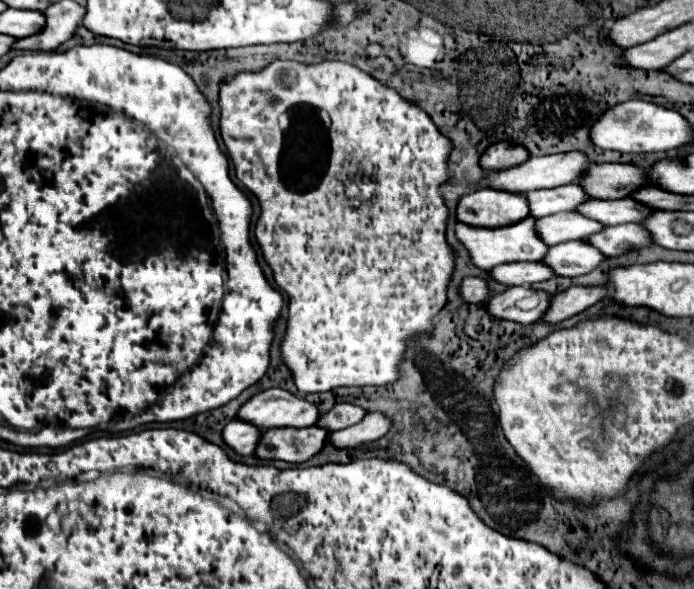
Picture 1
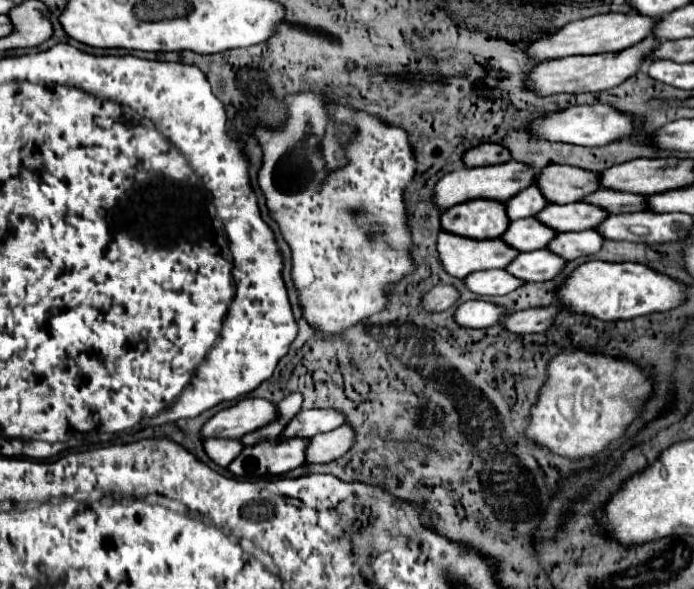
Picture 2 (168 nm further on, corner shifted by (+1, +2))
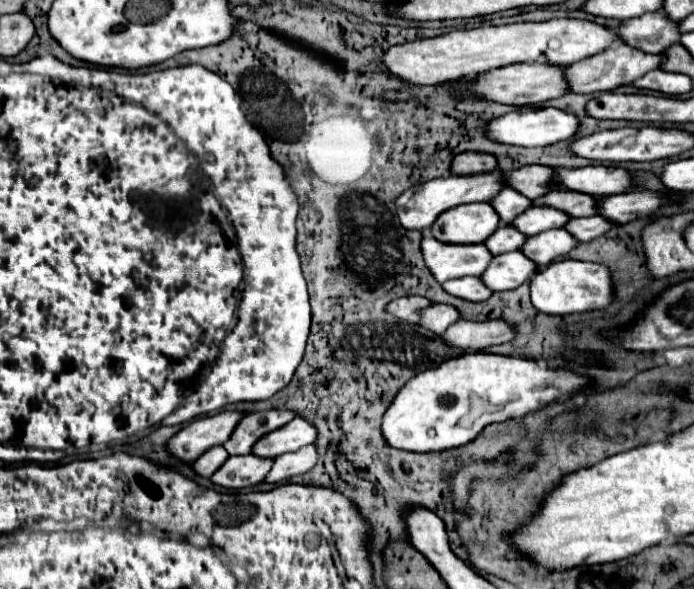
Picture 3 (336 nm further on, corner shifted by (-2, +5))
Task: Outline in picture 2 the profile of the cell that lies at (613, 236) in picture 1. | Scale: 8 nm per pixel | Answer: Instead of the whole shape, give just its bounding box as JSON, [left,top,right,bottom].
[548,228,606,260]

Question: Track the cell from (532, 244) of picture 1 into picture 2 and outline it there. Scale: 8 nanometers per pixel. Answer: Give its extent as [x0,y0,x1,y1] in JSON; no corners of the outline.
[438,230,520,278]

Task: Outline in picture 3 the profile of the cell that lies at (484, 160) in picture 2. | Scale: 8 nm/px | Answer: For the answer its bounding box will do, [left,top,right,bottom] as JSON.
[451,153,497,175]

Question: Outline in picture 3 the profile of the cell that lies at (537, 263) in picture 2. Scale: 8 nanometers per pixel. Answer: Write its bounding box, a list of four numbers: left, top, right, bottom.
[479,251,537,293]

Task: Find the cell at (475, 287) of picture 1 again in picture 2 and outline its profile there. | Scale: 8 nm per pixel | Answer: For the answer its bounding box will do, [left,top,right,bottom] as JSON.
[422,286,460,310]

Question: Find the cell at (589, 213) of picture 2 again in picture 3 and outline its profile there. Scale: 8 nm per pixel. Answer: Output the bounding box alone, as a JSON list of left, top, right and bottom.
[511,207,569,237]

